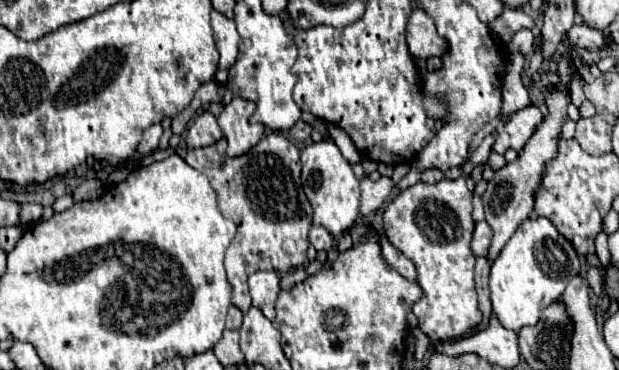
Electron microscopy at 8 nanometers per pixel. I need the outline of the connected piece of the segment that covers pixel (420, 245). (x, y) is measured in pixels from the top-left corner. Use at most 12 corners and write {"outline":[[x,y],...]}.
{"outline":[[465,177],[417,183],[385,209],[415,263],[411,307],[435,343],[483,315]]}

